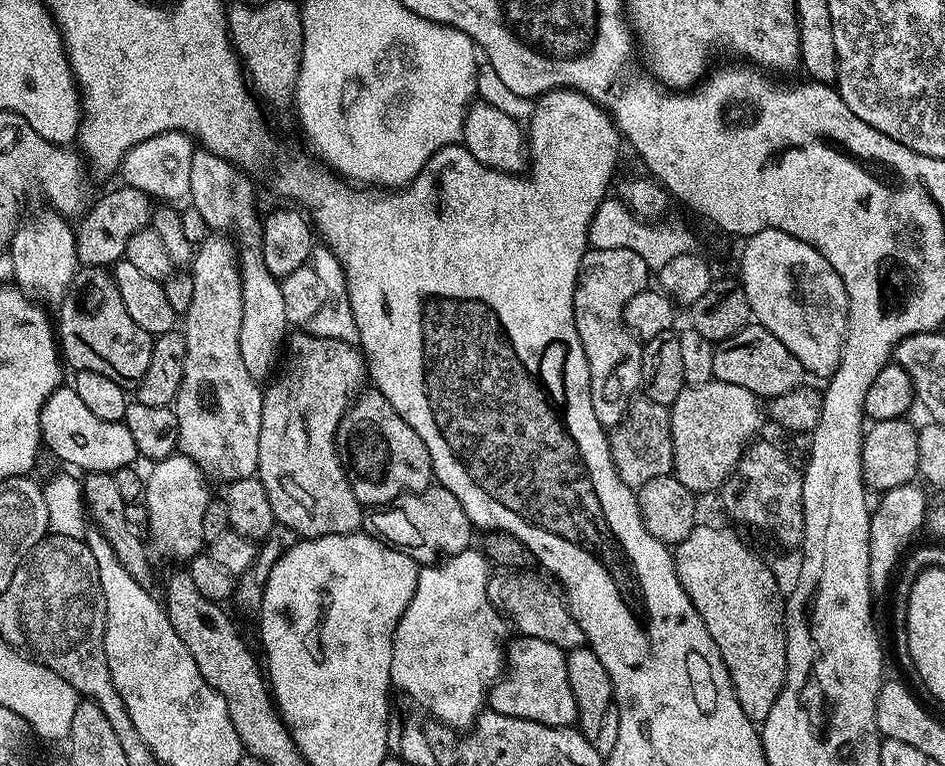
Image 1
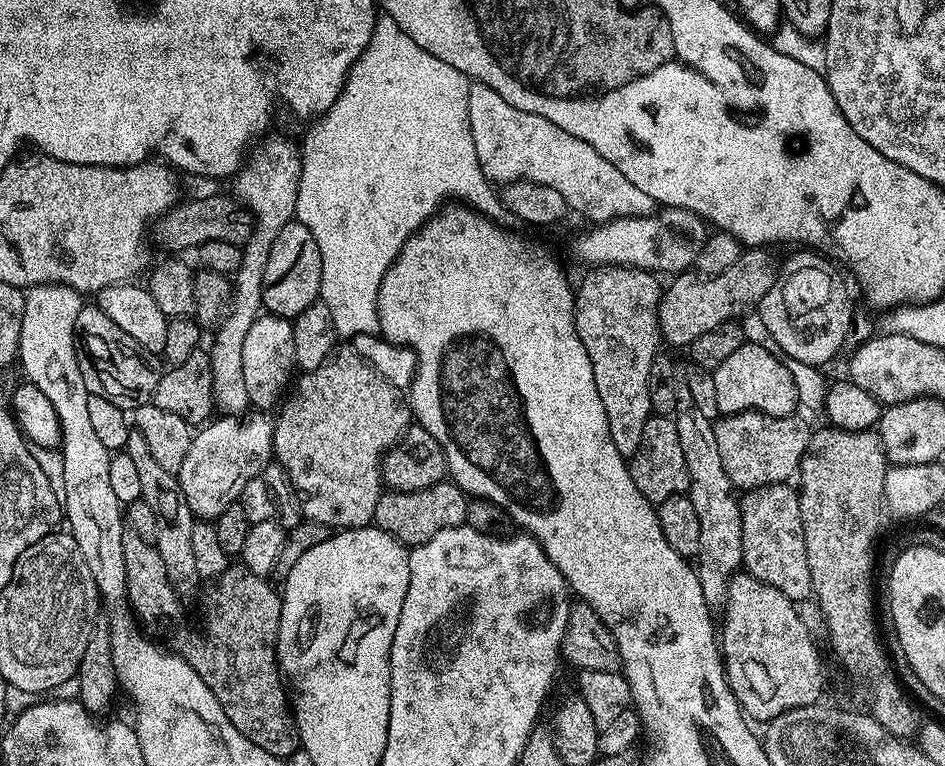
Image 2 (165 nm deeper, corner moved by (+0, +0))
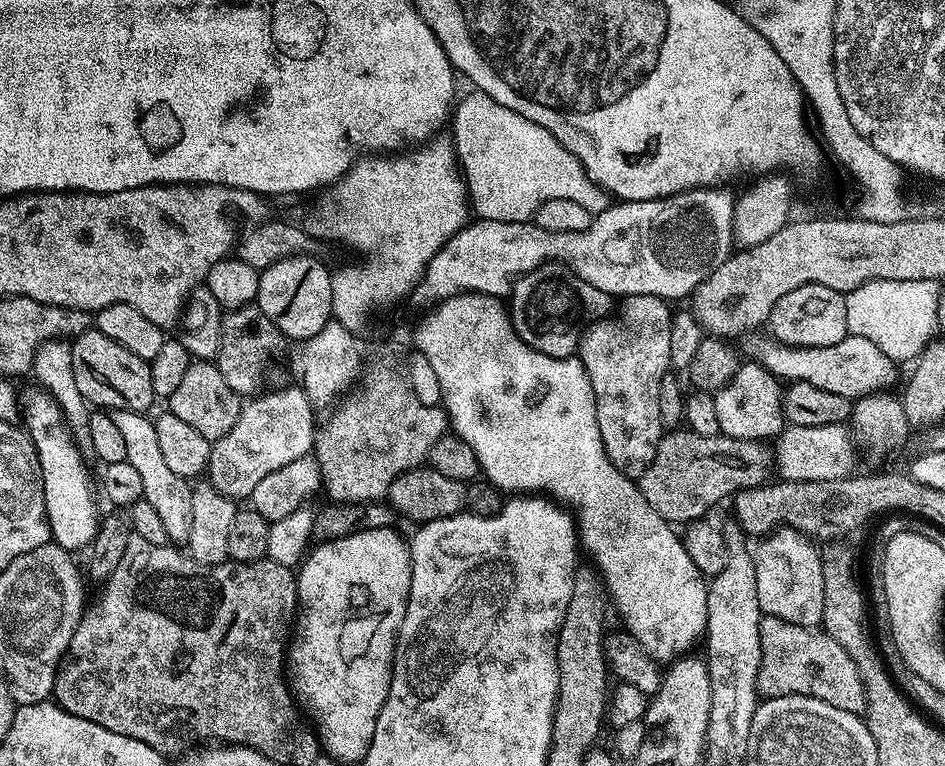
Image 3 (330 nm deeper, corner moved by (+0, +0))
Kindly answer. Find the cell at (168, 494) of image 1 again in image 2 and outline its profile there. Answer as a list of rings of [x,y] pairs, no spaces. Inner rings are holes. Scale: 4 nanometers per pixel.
[[[224,414],[219,418],[205,423],[193,435],[190,451],[178,473],[182,494],[186,494],[193,517],[204,522],[215,521],[216,516],[226,510],[226,506],[237,503],[242,490],[246,490],[246,482],[257,476],[274,456],[274,420],[271,415],[248,414],[241,418]]]

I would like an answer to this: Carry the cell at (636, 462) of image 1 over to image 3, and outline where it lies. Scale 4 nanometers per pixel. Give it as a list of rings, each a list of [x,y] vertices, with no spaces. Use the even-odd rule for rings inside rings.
[[[668,430],[658,442],[654,462],[638,478],[640,493],[662,518],[673,526],[709,515],[715,504],[735,497],[737,492],[769,483],[774,476],[774,452],[758,440],[735,440],[723,434],[703,436],[687,430]]]

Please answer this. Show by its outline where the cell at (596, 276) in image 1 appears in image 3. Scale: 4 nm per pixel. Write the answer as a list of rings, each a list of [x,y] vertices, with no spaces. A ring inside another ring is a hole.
[[[650,294],[627,297],[623,304],[628,332],[604,332],[603,323],[591,325],[580,340],[578,359],[594,390],[598,430],[610,462],[624,476],[639,478],[646,474],[646,466],[654,462],[654,454],[658,454],[658,442],[666,431],[658,414],[658,390],[662,386],[662,378],[673,367],[670,358],[670,326],[674,312],[668,309],[671,308],[669,301]]]

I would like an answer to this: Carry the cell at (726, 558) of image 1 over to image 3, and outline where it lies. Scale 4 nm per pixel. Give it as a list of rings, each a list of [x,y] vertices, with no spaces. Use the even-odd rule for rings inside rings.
[[[764,616],[760,621],[760,645],[762,658],[756,690],[761,697],[809,696],[818,698],[822,702],[830,702],[830,706],[838,706],[838,710],[860,714],[867,709],[866,690],[858,674],[858,666],[854,666],[850,654],[846,654],[846,650],[838,646],[838,642],[834,642],[834,638],[830,638],[827,632],[816,628],[794,626],[790,622],[782,622],[773,616]]]

